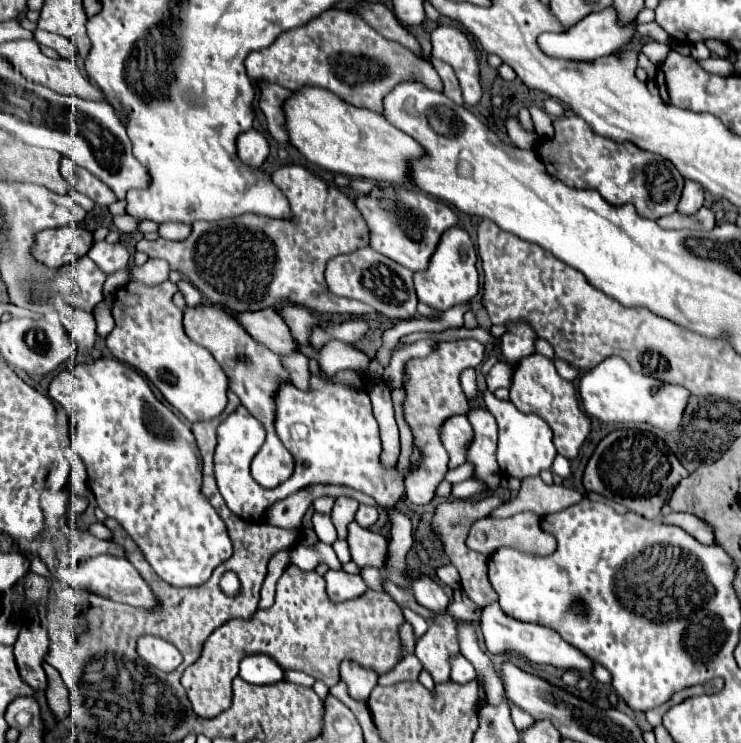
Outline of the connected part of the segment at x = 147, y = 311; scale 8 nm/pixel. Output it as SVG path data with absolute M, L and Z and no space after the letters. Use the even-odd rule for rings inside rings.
M165 280L155 286L129 282L113 300L111 314L115 328L107 336L107 348L119 362L141 370L163 394L163 398L177 408L191 424L219 416L227 406L229 380L211 356L209 350L195 344L183 330L183 310L175 306L173 294L177 284Z

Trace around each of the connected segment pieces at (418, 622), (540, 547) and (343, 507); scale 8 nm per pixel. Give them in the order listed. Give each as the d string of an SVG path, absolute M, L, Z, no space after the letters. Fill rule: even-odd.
M401 607L404 618L412 625L414 630L415 638L418 639L425 632L427 632L429 628L429 623L427 619L423 618L422 616L414 613L413 611L409 610L408 608Z
M527 510L527 512L519 512L511 518L481 518L477 520L471 528L469 528L469 534L467 534L467 546L475 552L481 552L485 556L493 554L499 546L515 546L519 550L525 550L525 552L535 552L535 554L553 554L555 548L557 548L557 540L551 538L551 534L543 532L541 526L539 526L539 518L535 512Z
M339 496L335 500L335 506L333 506L333 522L335 522L335 528L337 528L337 534L339 534L339 540L345 540L347 538L347 528L349 528L349 522L355 518L355 512L353 510L353 498L345 498L345 496Z

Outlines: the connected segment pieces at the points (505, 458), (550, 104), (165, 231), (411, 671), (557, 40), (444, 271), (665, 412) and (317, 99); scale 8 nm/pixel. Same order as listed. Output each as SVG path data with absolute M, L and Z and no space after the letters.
M487 389L483 392L483 403L487 410L495 416L499 426L499 446L497 446L497 460L501 472L513 478L527 478L539 476L541 470L549 470L557 455L553 444L553 432L548 424L536 414L523 414L515 408L513 402L499 400Z
M549 97L544 100L543 109L550 114L551 117L558 118L564 113L564 108L558 100Z
M163 222L159 226L159 236L167 240L185 240L191 234L191 226L183 222Z
M407 654L397 666L393 666L387 674L379 677L378 684L382 686L390 686L397 682L405 682L405 680L417 680L419 672L421 672L421 662L415 654Z
M611 4L605 10L587 14L587 18L581 18L575 26L571 26L571 30L563 32L563 34L545 32L545 34L539 36L539 46L541 46L541 50L545 54L557 56L557 58L583 60L583 62L591 62L591 60L601 58L601 56L609 56L609 54L617 52L621 46L629 44L633 40L633 36L635 36L635 22L619 26L619 16L615 12L617 12L615 6Z
M461 226L449 228L447 234L441 236L441 242L435 250L435 256L431 256L427 270L415 272L415 276L413 276L419 302L423 302L439 312L445 312L455 304L469 302L479 290L479 274L477 274L475 262L477 262L477 252L475 252L475 246L471 242L469 234Z
M619 356L605 358L599 366L585 372L579 382L579 394L585 412L601 422L647 422L665 432L673 432L679 428L681 416L691 398L691 392L679 384L665 384L657 378L633 372Z
M319 86L295 90L283 102L283 114L291 146L309 162L329 172L387 182L391 186L409 186L409 160L423 156L423 148L411 136L391 126L381 114L367 108L355 108Z

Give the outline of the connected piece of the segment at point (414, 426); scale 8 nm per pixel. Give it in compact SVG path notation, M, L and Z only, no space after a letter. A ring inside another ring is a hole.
M473 338L465 340L455 340L455 342L441 342L437 350L433 350L427 358L411 358L405 364L405 400L403 400L403 414L405 422L409 424L413 432L413 444L421 452L421 464L407 474L405 478L405 496L413 504L427 504L435 496L437 484L443 480L449 462L447 450L443 448L441 442L441 426L447 418L455 414L467 414L469 412L469 402L461 390L459 376L465 368L475 368L483 362L485 352L483 344Z

